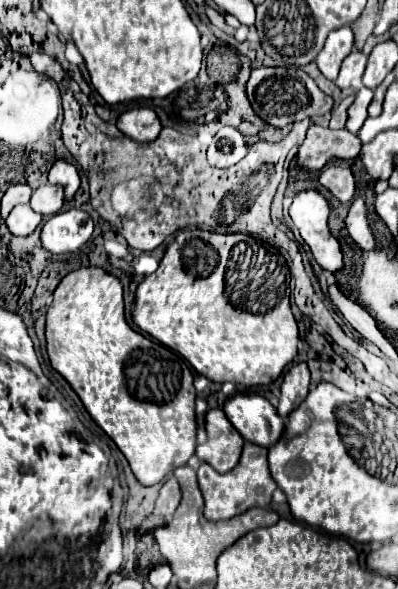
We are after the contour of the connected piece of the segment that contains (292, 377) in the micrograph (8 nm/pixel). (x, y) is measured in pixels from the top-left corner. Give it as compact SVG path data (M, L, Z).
M300 362L300 364L292 366L284 376L278 414L282 418L288 418L288 414L304 402L308 392L310 392L310 370L308 370L306 362Z

